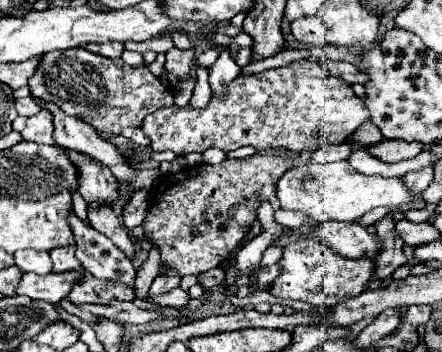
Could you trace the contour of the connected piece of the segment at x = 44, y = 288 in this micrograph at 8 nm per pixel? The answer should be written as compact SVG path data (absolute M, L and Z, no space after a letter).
M26 272L20 278L16 296L28 296L30 300L44 300L44 302L56 304L68 296L76 278L78 278L78 272L62 272L62 274L50 272L44 276Z

